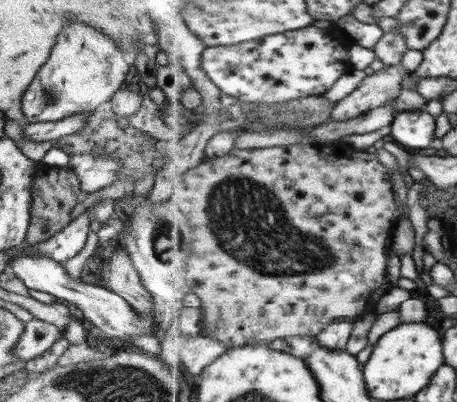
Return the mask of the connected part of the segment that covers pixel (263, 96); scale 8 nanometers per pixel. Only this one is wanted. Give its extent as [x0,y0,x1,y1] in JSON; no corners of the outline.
[202,25,350,104]

